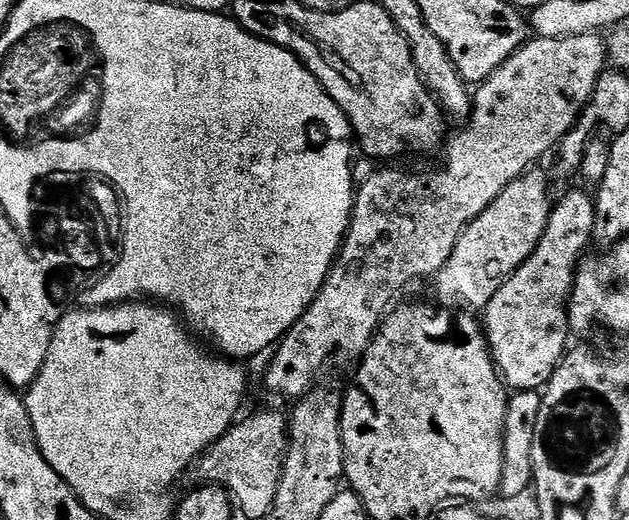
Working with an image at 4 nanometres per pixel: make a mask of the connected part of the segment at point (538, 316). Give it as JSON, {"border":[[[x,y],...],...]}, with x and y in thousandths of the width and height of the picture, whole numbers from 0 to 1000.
{"border":[[[927,360],[909,363],[897,381],[886,385],[878,396],[878,412],[868,429],[868,444],[862,452],[862,460],[855,467],[855,475],[828,510],[814,523],[811,537],[804,537],[804,544],[798,544],[798,552],[792,552],[792,567],[785,567],[785,575],[779,575],[776,588],[766,598],[766,631],[769,646],[776,652],[776,671],[782,677],[782,690],[789,696],[789,708],[806,746],[814,752],[859,752],[870,742],[871,731],[884,717],[884,708],[895,694],[900,673],[905,669],[903,648],[906,650],[906,627],[903,621],[903,585],[905,569],[909,562],[909,544],[916,537],[916,521],[922,515],[925,496],[936,485],[935,469],[943,469],[944,429],[948,427],[948,388],[943,373]]]}

